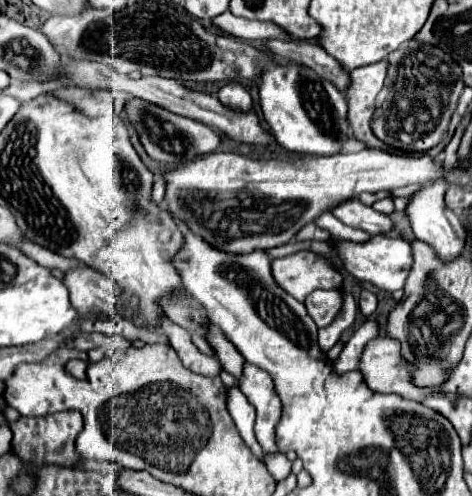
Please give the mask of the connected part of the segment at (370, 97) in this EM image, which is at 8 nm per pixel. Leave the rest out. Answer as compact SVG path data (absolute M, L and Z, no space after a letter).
M378 61L372 65L358 67L350 73L350 83L344 91L348 99L348 119L354 129L354 139L362 141L366 147L405 155L405 151L390 148L380 139L376 139L370 129L372 115L374 115L374 99L384 85L386 69L388 69L388 61Z

